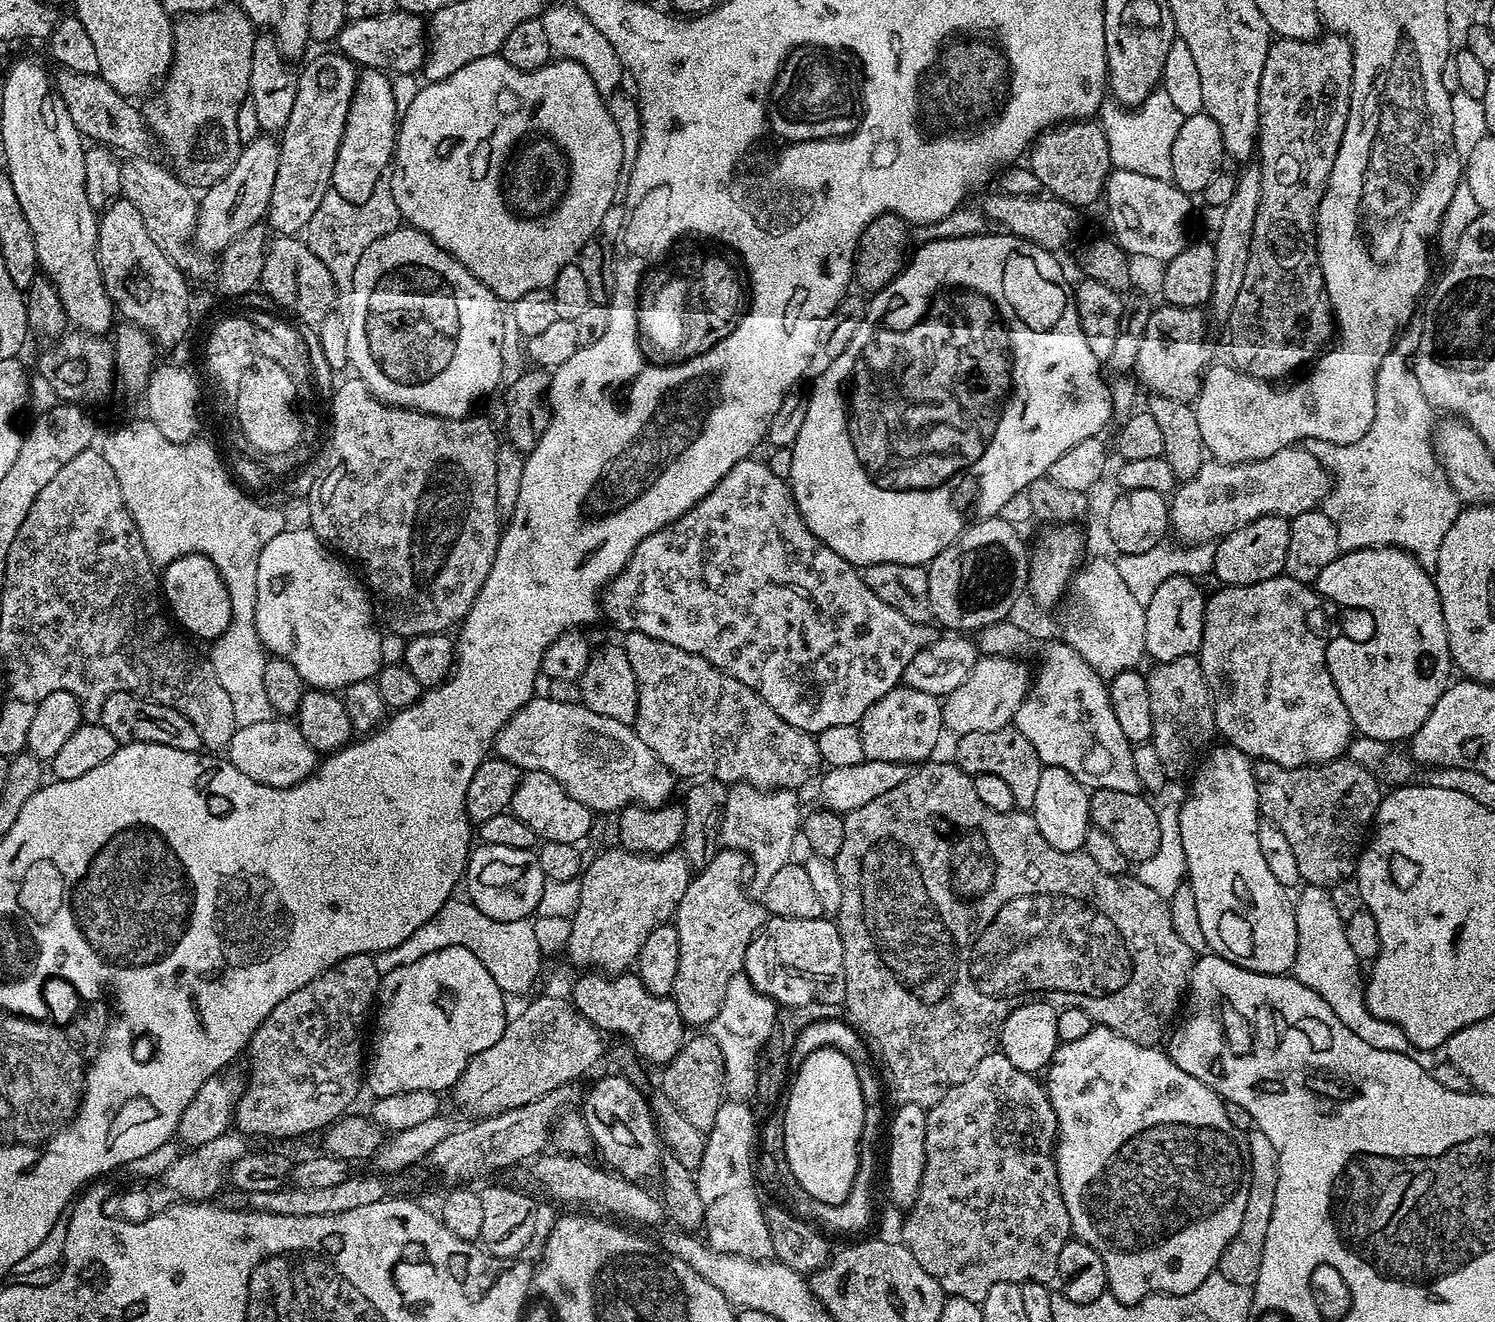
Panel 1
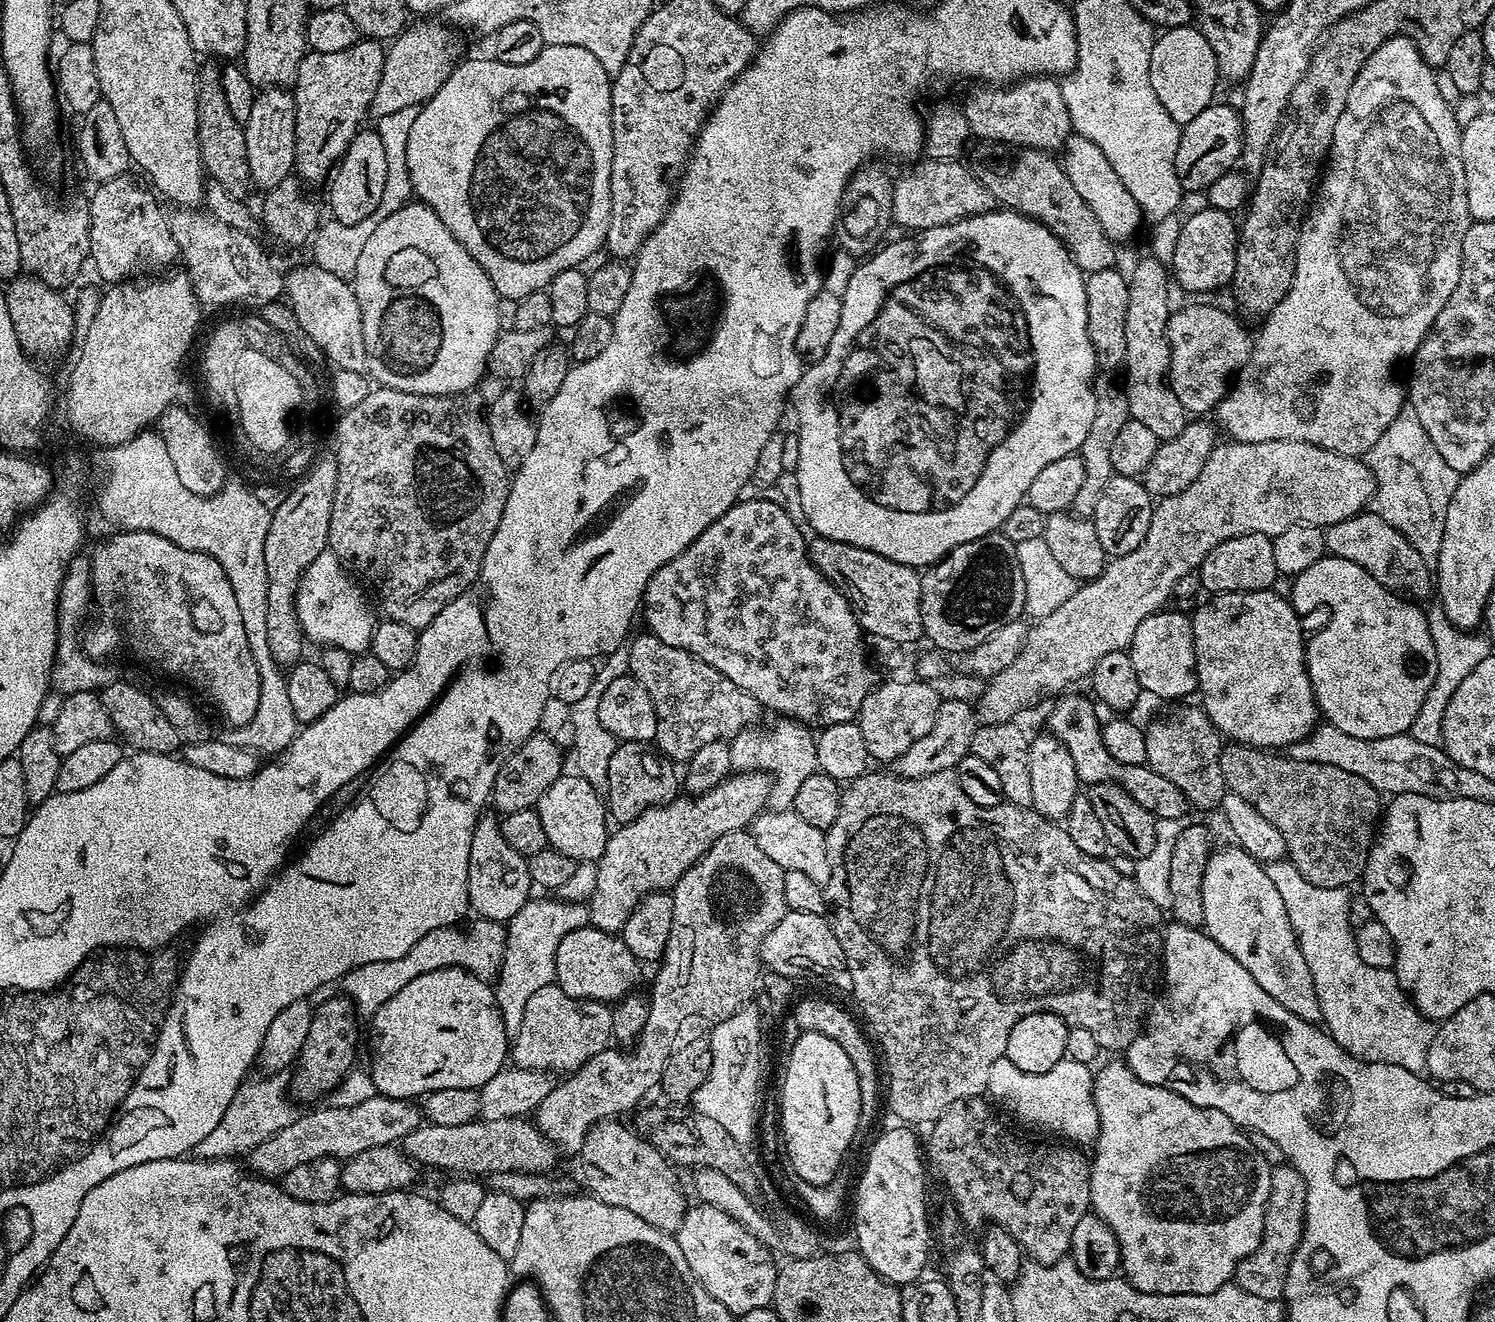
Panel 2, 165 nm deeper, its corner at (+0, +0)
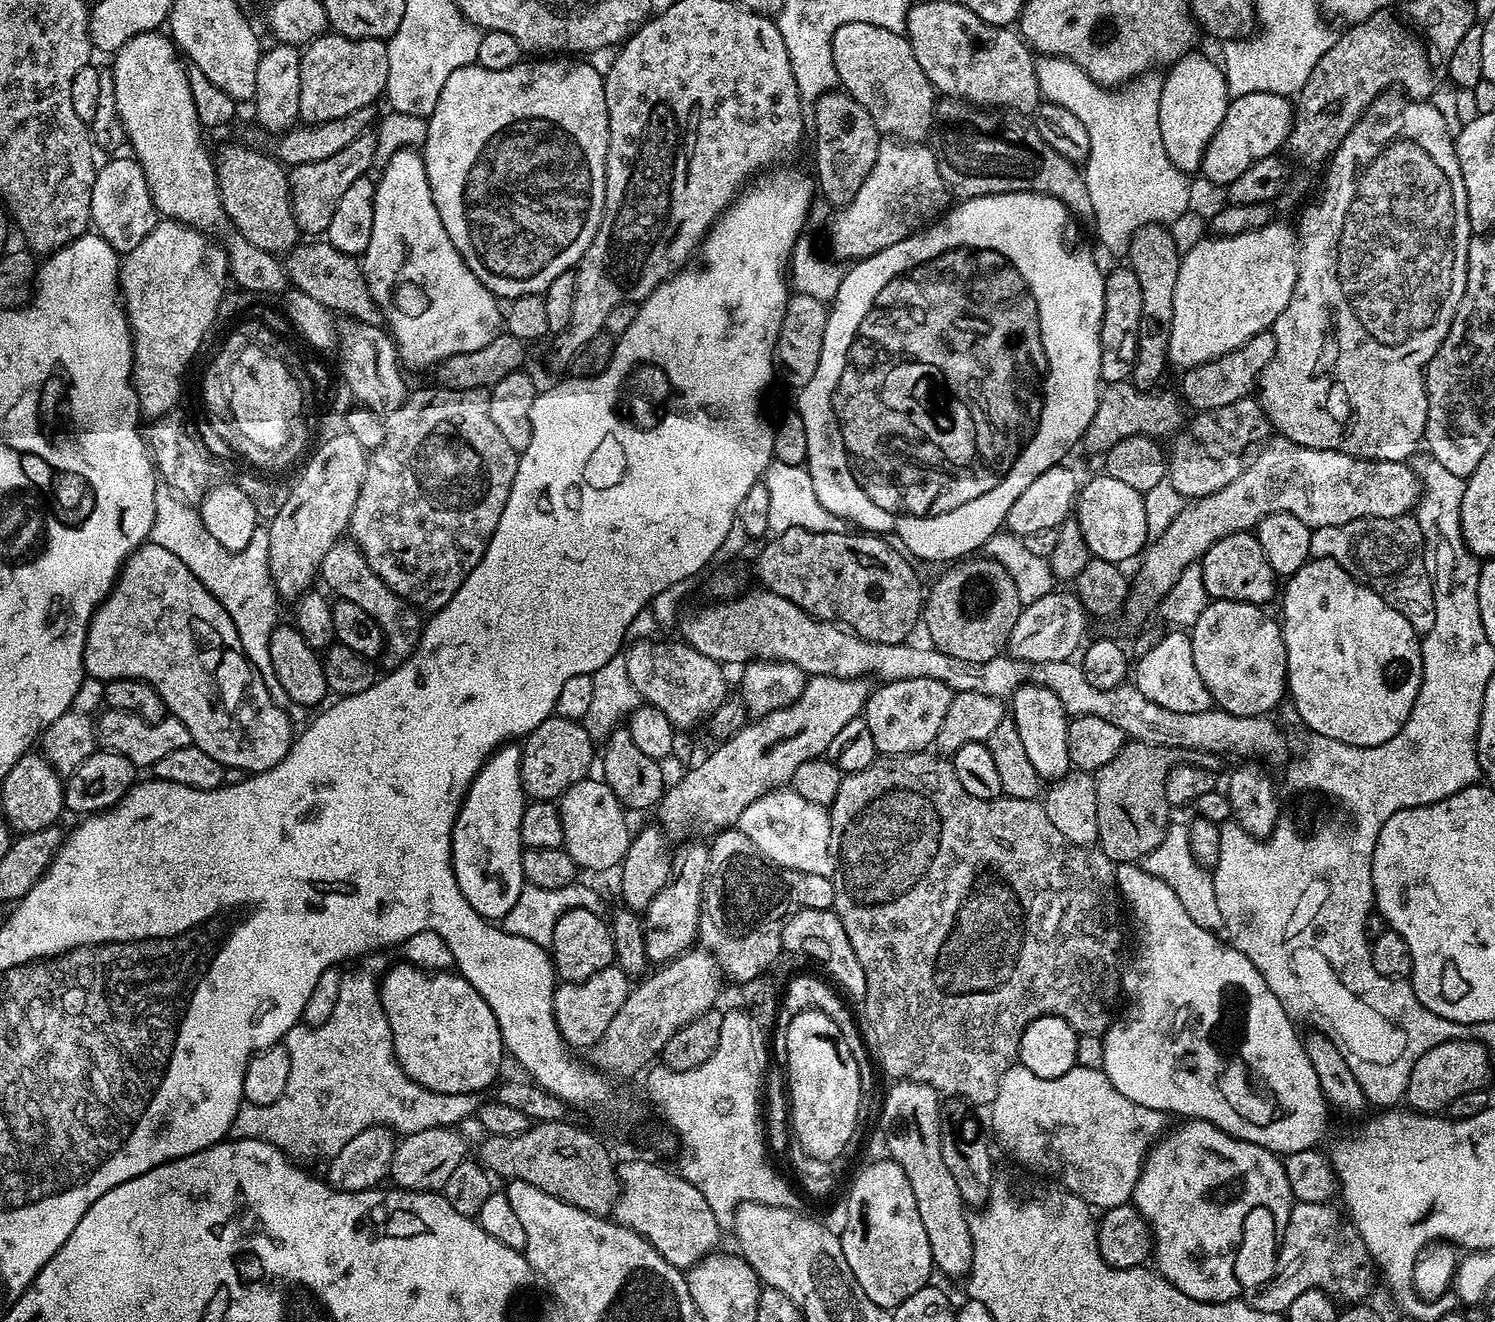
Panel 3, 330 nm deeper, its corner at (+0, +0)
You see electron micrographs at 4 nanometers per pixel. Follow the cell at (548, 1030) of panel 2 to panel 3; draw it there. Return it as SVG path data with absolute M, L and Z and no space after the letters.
M617 966L603 968L585 980L557 983L554 994L554 1018L562 1038L573 1049L591 1049L606 1034L606 1026L614 1022L614 1014L622 1010L630 991L630 977Z

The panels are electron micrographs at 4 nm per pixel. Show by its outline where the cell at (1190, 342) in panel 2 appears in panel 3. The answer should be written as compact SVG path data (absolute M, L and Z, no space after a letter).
M1271 330L1266 332L1260 332L1254 338L1250 338L1250 342L1246 342L1237 350L1237 352L1231 352L1226 354L1222 358L1214 358L1210 362L1205 364L1199 364L1197 368L1187 369L1183 373L1184 376L1184 392L1182 396L1189 405L1193 404L1193 409L1203 410L1206 408L1217 408L1218 406L1230 406L1230 402L1238 402L1245 399L1249 395L1248 392L1257 387L1260 379L1260 372L1266 370L1266 366L1274 358L1274 350L1276 349L1276 339Z

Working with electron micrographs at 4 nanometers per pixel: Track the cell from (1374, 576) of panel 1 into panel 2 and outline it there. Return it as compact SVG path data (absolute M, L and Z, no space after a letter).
M1331 554L1314 562L1310 570L1302 570L1302 574L1295 576L1291 584L1290 599L1296 612L1307 614L1319 604L1325 604L1332 611L1332 617L1325 622L1324 629L1307 637L1304 649L1304 661L1316 695L1319 715L1354 738L1377 740L1407 733L1438 674L1438 658L1434 638L1430 638L1425 609L1420 609L1423 607L1419 603L1382 586L1371 574L1362 570L1362 566Z

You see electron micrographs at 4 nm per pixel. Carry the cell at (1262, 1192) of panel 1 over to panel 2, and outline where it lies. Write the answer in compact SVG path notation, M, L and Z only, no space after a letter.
M1287 1162L1275 1165L1270 1174L1270 1198L1264 1211L1262 1242L1258 1250L1254 1250L1254 1254L1247 1256L1236 1268L1234 1282L1242 1290L1246 1290L1246 1294L1271 1300L1283 1297L1288 1267L1304 1233L1305 1214L1306 1182L1302 1174L1298 1174L1298 1170Z

